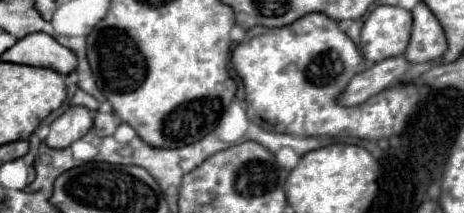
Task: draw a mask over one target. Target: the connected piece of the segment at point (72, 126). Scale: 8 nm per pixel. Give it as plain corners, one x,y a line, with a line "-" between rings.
74,106
62,116
58,116
52,126
50,134
46,136
46,144
56,150
68,148
72,142
80,140
92,128
92,114
84,106

